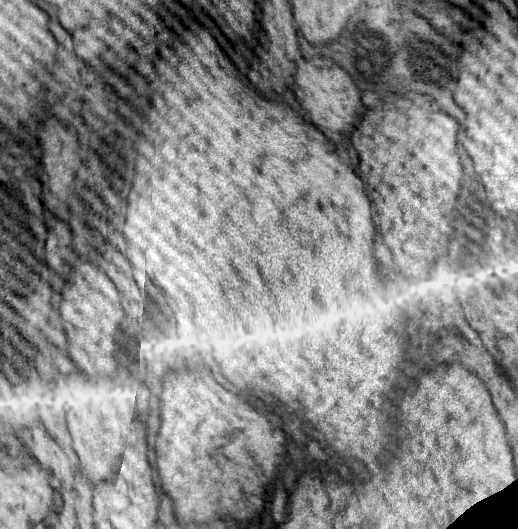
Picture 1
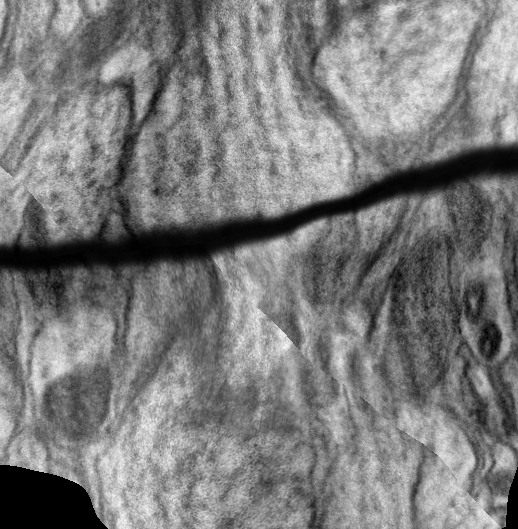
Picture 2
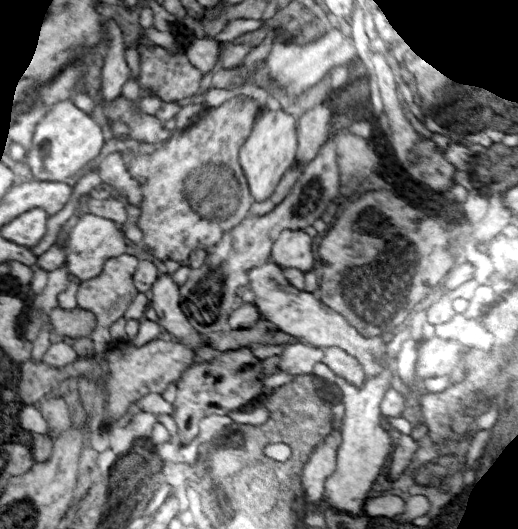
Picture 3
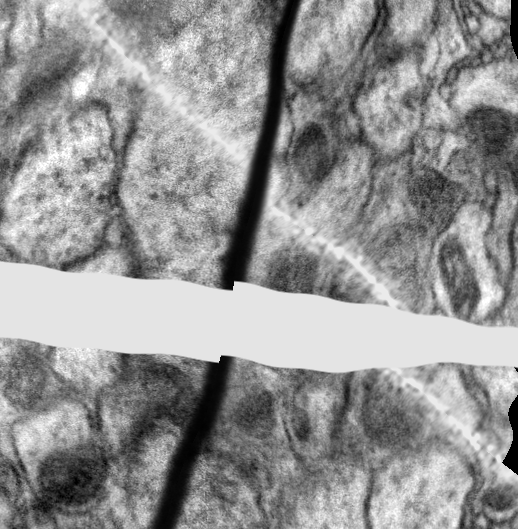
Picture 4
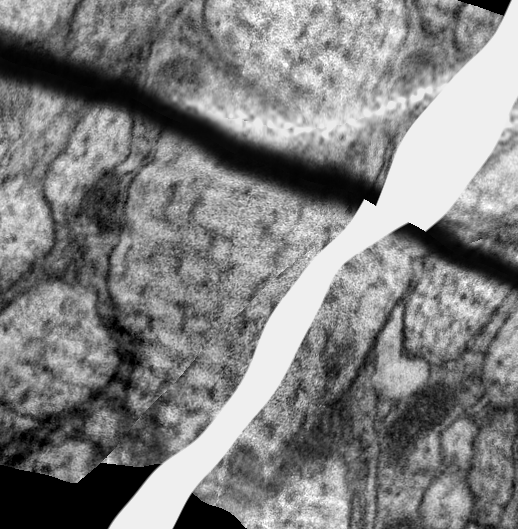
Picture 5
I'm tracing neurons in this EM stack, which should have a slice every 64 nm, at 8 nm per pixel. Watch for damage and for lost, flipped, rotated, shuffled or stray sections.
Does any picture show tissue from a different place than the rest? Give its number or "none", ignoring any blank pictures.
3

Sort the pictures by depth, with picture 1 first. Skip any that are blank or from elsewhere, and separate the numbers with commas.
1, 4, 2, 5

